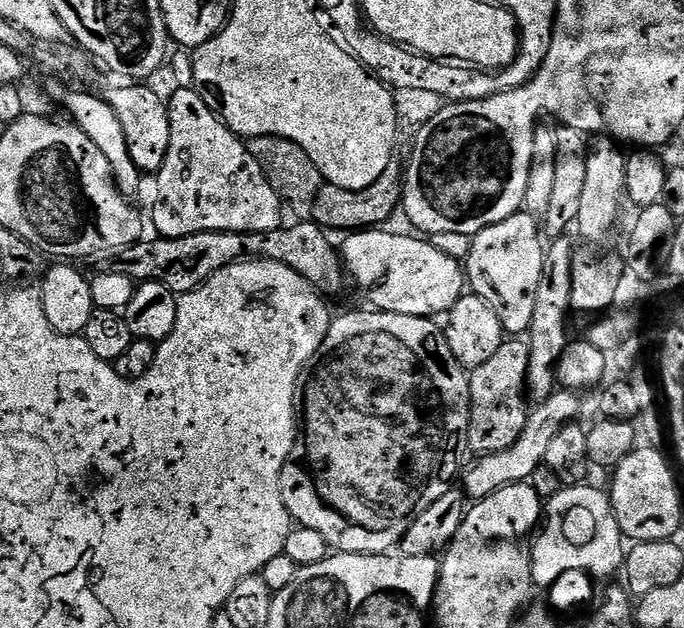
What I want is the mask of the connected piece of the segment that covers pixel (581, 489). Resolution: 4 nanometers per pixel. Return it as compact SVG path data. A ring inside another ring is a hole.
M590 485L561 487L558 494L546 502L543 524L530 546L532 581L537 587L542 586L544 590L549 589L560 576L569 570L584 571L599 580L599 578L608 578L615 573L617 575L623 569L626 559L626 538L618 526L611 497L605 489L602 491Z

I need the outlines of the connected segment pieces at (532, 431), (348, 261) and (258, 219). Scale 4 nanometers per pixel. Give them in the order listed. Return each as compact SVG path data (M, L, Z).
M558 390L549 400L541 400L528 413L528 425L522 430L518 442L501 452L495 452L489 456L481 455L480 460L472 469L465 471L462 476L463 491L473 501L484 500L490 494L494 494L499 488L508 484L519 484L531 481L534 470L544 463L546 449L550 447L551 440L556 437L558 430L562 430L568 424L577 419L580 412L581 397L577 393L567 390Z
M356 230L344 240L342 264L347 275L356 279L360 288L368 288L368 296L375 307L382 312L406 314L407 316L443 317L466 292L466 272L461 261L436 249L431 239L419 235L403 236L400 232L386 230Z
M195 87L180 88L167 97L170 118L170 146L166 158L160 162L160 171L155 173L156 201L152 204L150 224L166 239L180 239L190 234L203 232L273 232L281 227L281 200L270 186L262 168L250 154L247 143L224 124L206 102L196 93Z

